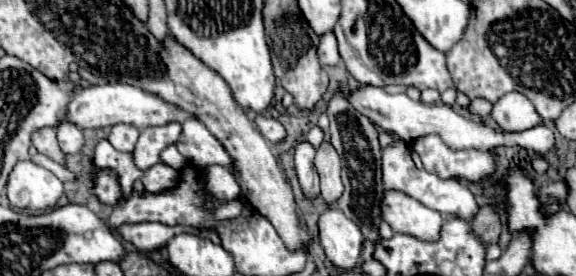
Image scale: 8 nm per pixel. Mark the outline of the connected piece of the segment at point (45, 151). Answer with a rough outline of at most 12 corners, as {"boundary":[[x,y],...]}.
{"boundary":[[54,129],[32,133],[38,153],[66,163],[58,147]]}

